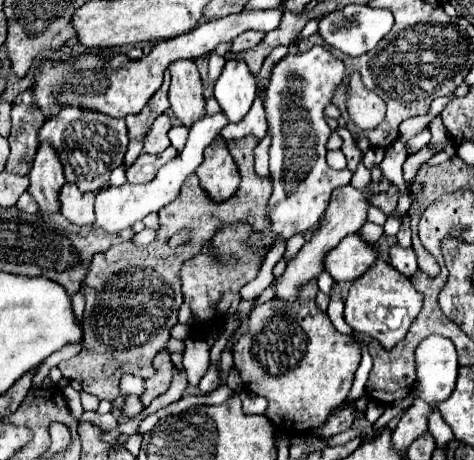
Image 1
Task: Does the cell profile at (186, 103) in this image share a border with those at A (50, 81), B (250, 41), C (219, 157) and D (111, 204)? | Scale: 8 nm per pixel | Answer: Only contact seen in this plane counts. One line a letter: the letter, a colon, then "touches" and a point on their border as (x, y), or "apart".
A: touches (179, 59)
B: apart
C: apart
D: touches (197, 120)

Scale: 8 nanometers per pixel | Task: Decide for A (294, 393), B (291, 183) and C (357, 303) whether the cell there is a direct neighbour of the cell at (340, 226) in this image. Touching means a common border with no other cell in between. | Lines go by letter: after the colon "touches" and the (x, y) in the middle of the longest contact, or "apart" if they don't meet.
A: touches (296, 293)
B: touches (328, 203)
C: apart

